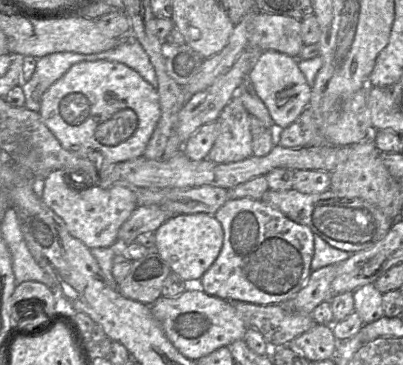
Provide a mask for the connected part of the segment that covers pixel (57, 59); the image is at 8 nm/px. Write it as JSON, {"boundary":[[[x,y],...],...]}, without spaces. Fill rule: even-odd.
{"boundary":[[[76,52],[52,53],[39,58],[32,78],[21,84],[25,107],[39,112],[44,93],[74,64],[82,61],[87,61],[87,55]]]}

